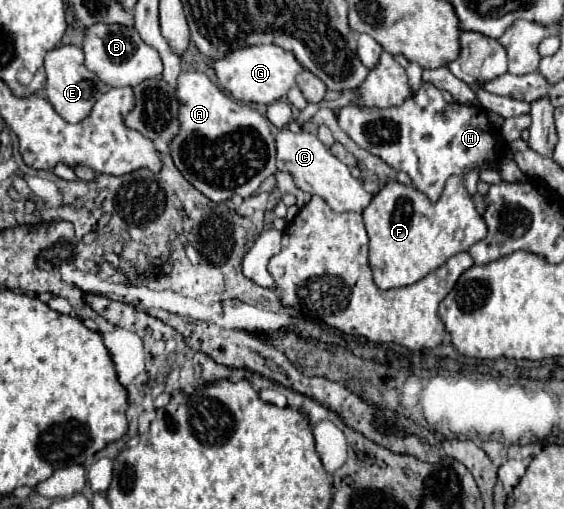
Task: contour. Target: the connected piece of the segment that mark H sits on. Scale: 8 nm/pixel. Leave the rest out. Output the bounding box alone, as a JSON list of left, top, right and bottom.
[337,84,503,200]

